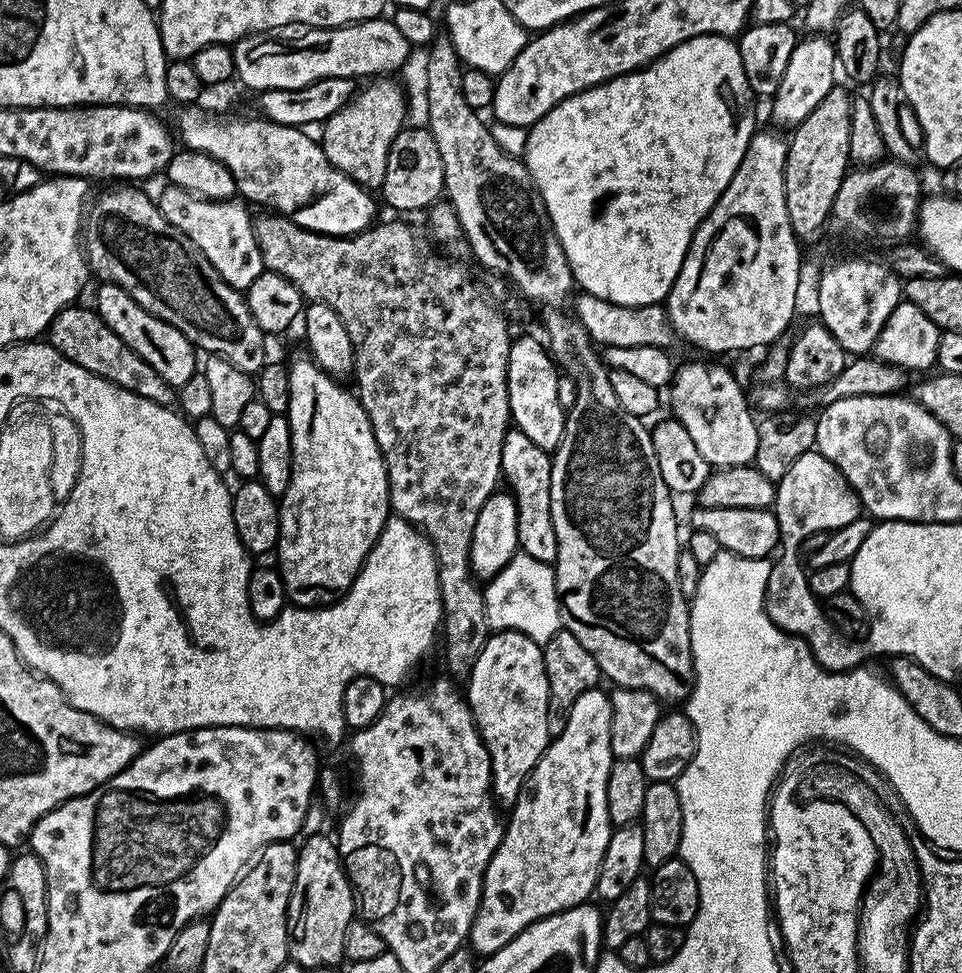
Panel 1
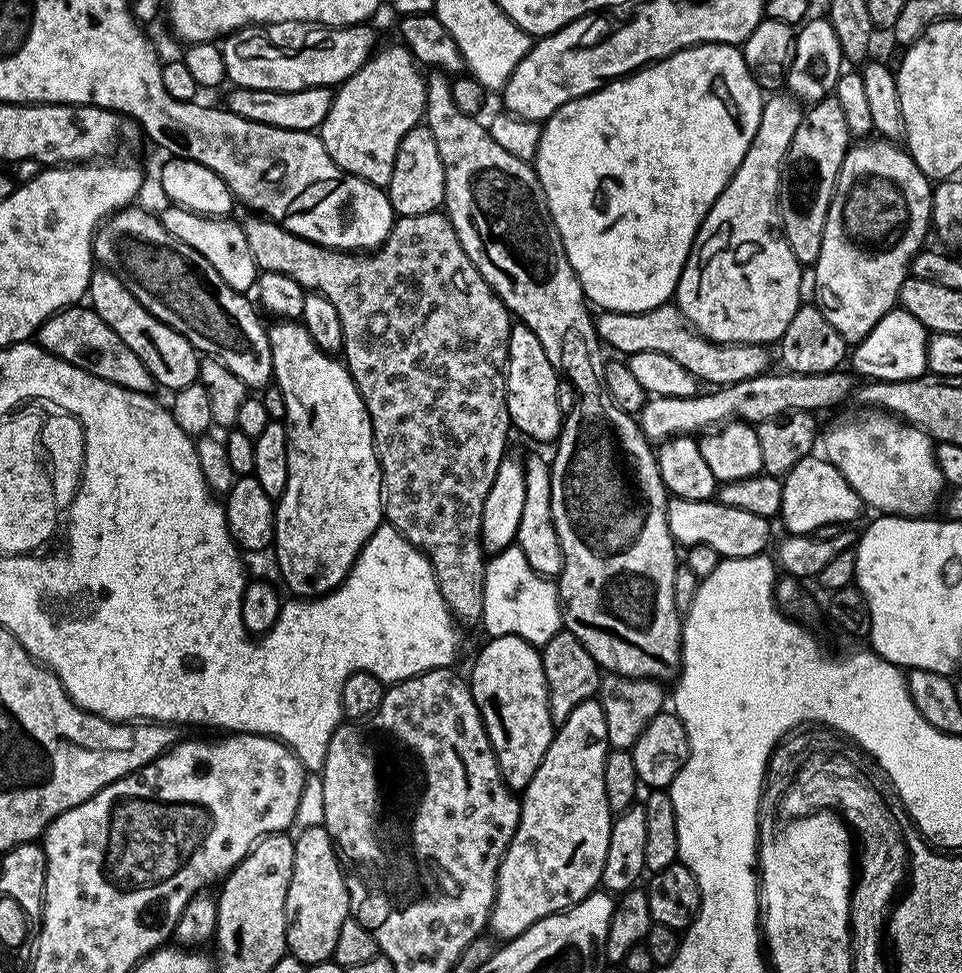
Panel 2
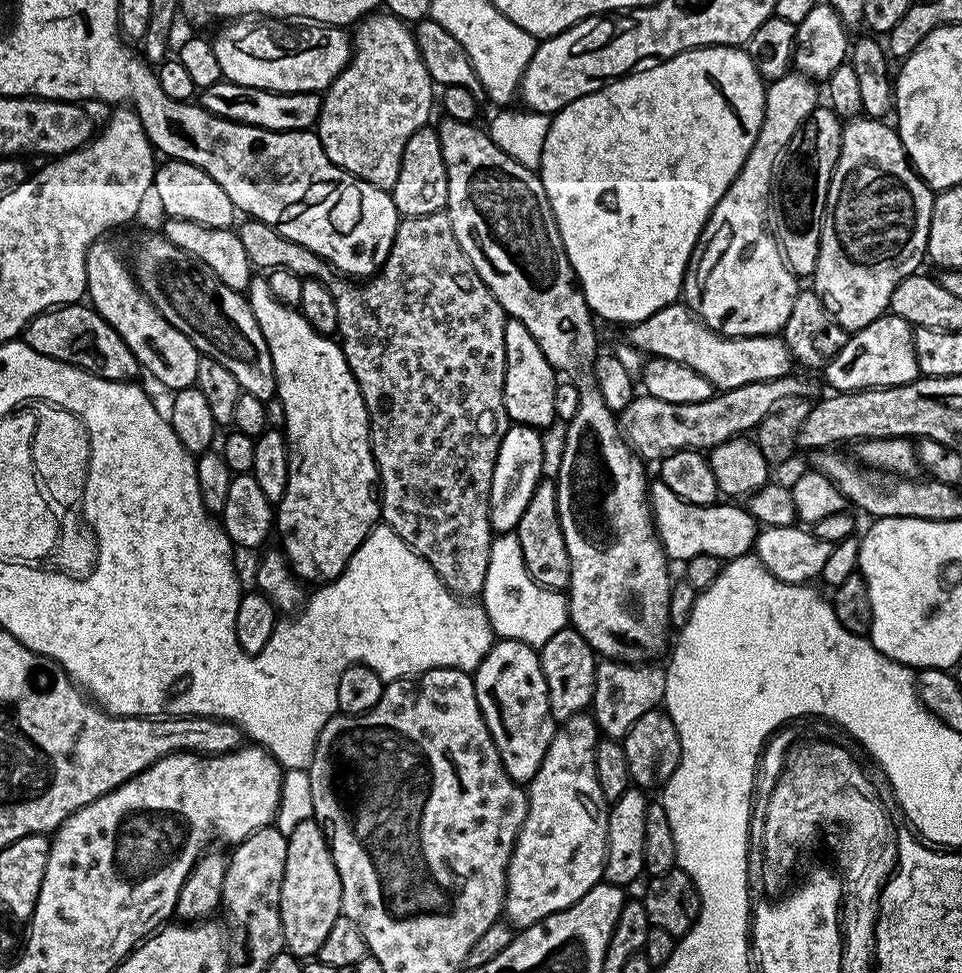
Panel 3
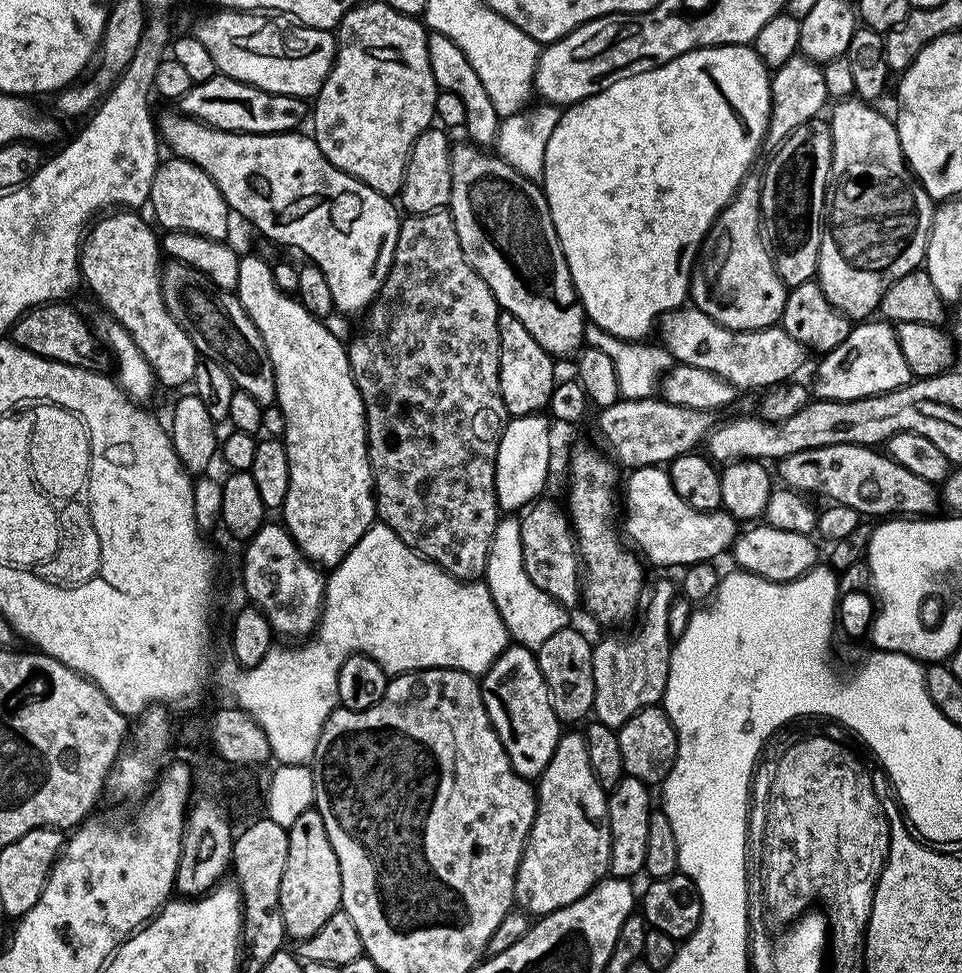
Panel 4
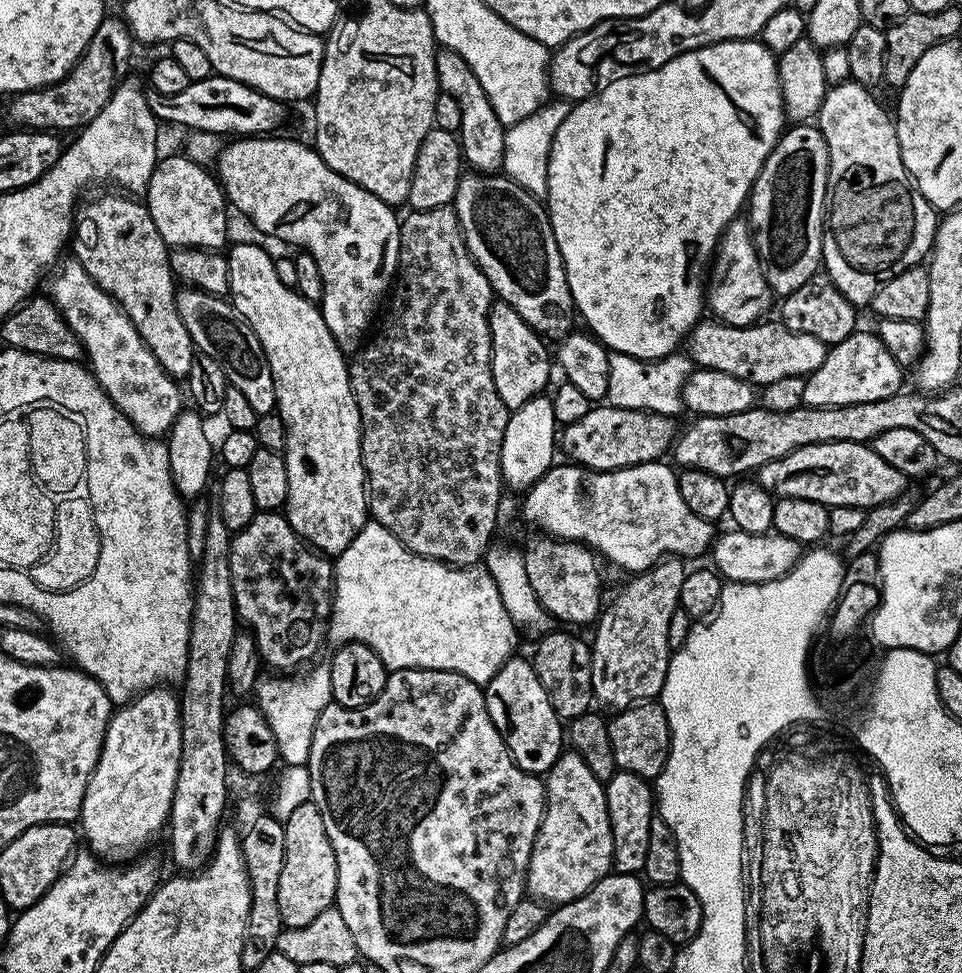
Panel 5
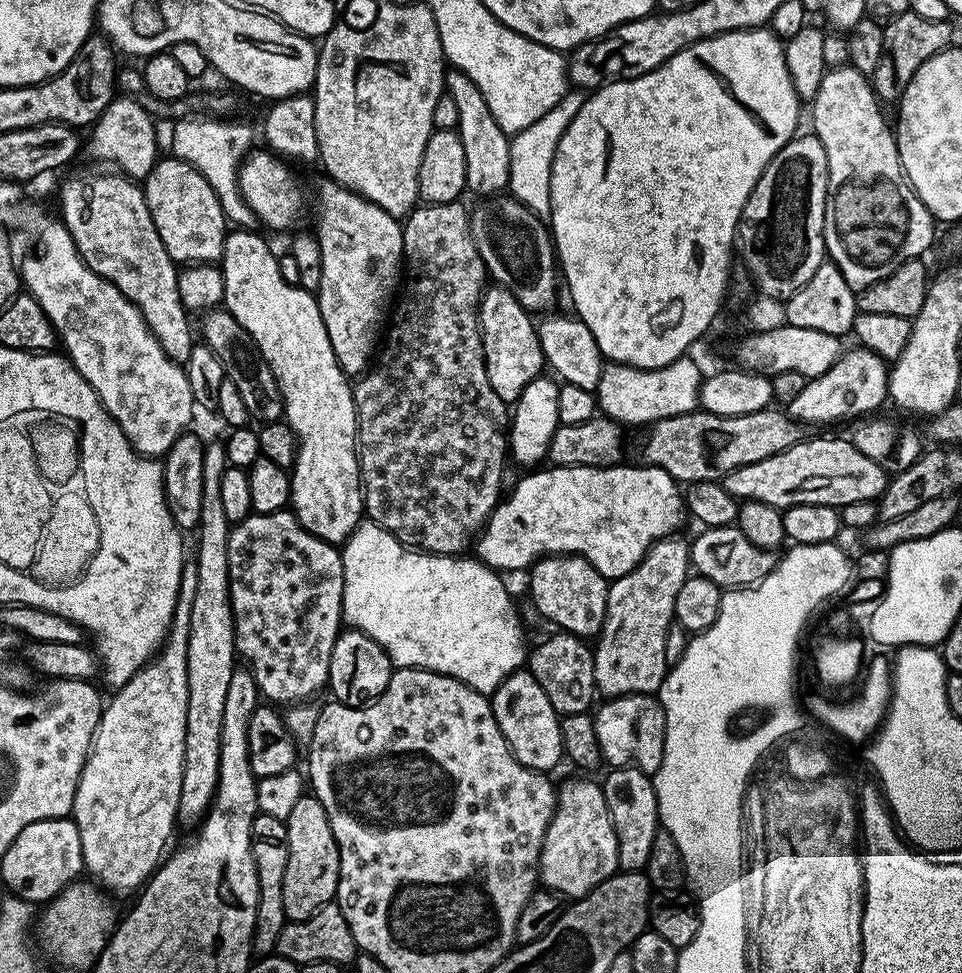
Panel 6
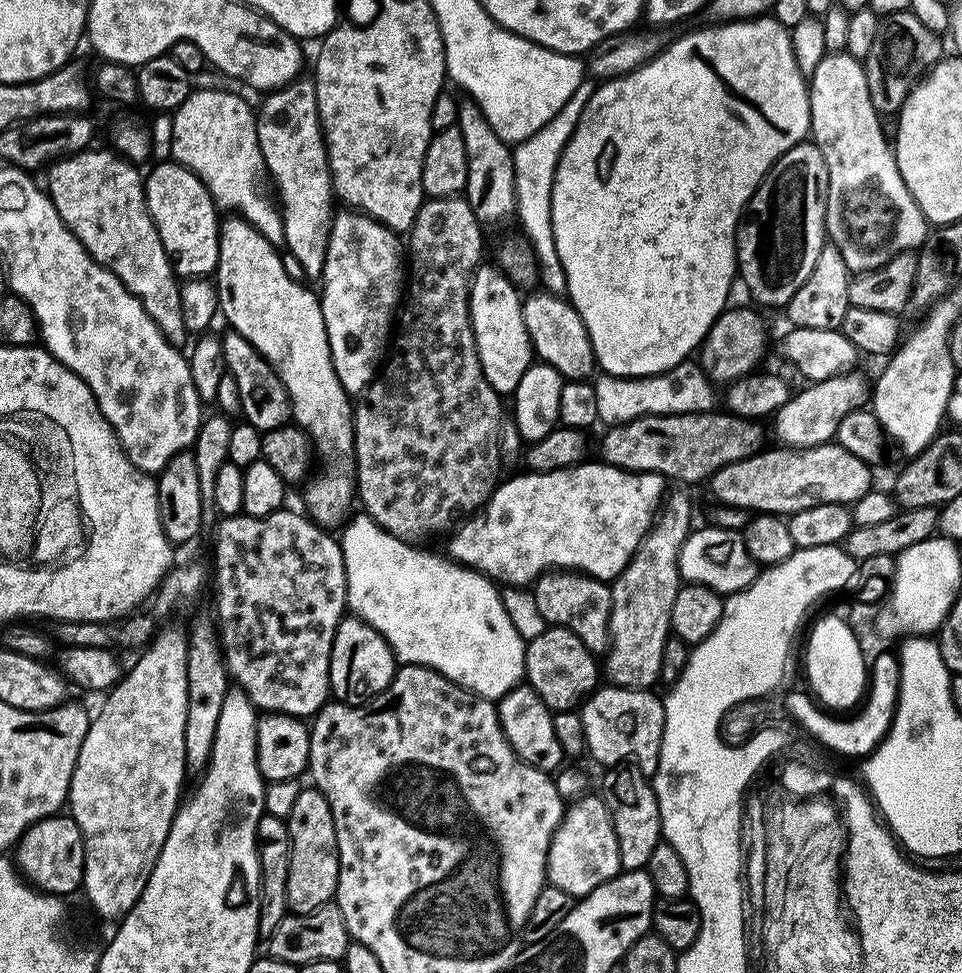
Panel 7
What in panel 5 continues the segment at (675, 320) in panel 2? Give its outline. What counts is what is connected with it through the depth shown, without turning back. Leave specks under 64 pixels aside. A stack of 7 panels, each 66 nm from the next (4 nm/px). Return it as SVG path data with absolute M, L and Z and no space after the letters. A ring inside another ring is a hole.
M701 318L686 337L686 352L693 365L734 374L734 378L742 378L753 386L765 386L791 376L806 378L822 366L829 345L818 342L818 338L810 338L810 334L798 334L783 322L768 323L757 322L748 328L735 328L715 318Z

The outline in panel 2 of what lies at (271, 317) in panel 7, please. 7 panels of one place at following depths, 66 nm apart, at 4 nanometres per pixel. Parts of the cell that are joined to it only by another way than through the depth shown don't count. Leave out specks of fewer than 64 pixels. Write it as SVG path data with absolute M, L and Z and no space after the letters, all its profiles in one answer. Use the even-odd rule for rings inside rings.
M281 320L273 323L268 328L268 341L272 347L272 375L275 387L282 390L282 398L286 398L286 414L284 420L288 429L288 481L286 490L275 501L276 506L276 538L274 541L274 553L276 552L276 564L280 567L280 576L284 579L283 587L292 591L296 598L311 598L313 596L325 596L333 592L344 583L344 579L350 574L358 554L366 546L368 539L379 530L384 520L384 494L380 482L380 459L376 457L376 443L372 440L372 423L370 414L364 405L362 394L358 394L358 386L352 380L347 367L335 355L321 350L310 338L303 323L295 320Z

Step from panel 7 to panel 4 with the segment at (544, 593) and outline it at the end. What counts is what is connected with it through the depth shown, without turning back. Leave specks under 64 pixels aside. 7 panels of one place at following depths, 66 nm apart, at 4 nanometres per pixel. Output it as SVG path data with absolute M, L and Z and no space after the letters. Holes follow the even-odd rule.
M540 498L529 504L519 517L526 574L530 574L530 582L534 582L538 590L542 590L562 605L571 606L582 596L582 565L576 538L567 515L561 509L560 512L556 509L554 501L544 499Z

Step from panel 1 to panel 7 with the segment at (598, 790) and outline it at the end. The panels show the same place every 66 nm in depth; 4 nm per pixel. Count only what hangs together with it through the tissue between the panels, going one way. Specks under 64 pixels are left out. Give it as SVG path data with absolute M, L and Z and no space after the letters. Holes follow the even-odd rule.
M585 794L564 809L564 817L550 842L547 883L558 890L566 890L574 898L590 894L602 882L620 875L618 838L612 825L612 815L599 795Z

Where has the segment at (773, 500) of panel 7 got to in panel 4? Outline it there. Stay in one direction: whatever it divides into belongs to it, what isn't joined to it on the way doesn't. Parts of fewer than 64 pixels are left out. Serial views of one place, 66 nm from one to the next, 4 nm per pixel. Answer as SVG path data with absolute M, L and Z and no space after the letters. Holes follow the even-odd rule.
M863 444L802 450L779 461L778 468L784 479L781 480L783 487L805 494L817 492L825 496L825 501L854 506L854 510L858 510L864 518L892 518L897 514L908 518L928 518L942 500L937 485L926 482L926 478L918 478L918 474L910 474L910 470L898 466L883 451Z

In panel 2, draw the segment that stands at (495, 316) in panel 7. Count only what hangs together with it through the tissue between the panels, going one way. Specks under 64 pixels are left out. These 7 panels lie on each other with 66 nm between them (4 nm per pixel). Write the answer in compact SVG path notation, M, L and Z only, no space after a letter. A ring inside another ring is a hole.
M513 323L508 339L508 363L506 365L506 395L508 418L513 429L532 440L555 441L562 427L562 413L558 406L558 386L561 377L556 367L546 358L542 342L538 342L534 330L525 324Z

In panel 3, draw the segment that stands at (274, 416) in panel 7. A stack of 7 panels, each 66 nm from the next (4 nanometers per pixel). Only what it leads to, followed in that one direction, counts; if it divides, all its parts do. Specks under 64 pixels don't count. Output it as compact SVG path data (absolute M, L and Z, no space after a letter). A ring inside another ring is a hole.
M156 234L146 237L144 245L137 250L134 275L137 284L146 294L146 298L150 298L158 314L162 314L162 318L166 318L170 326L182 330L182 334L190 338L190 342L201 356L209 356L214 358L214 362L222 362L222 366L226 366L226 370L234 374L241 389L254 394L254 398L265 401L276 395L276 375L274 362L270 358L270 346L266 346L266 338L262 338L262 330L258 330L258 322L250 310L247 299L241 293L230 290L230 286L223 284L214 274L214 270L210 270L210 266L186 254L186 250L178 250L178 246L174 246L162 234Z

